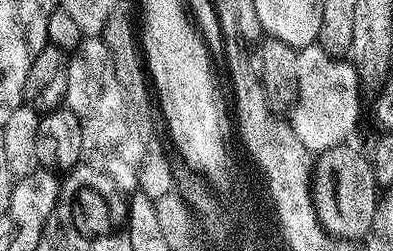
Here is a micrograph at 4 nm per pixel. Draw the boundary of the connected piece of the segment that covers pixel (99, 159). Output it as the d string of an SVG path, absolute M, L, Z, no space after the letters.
M85 37L79 49L85 54L70 60L64 104L79 119L79 127L83 127L84 156L88 164L103 171L117 190L132 194L137 189L139 163L143 163L145 154L151 149L151 145L145 142L142 114L129 100L123 87L119 87L119 79L109 62L109 52L100 37Z

